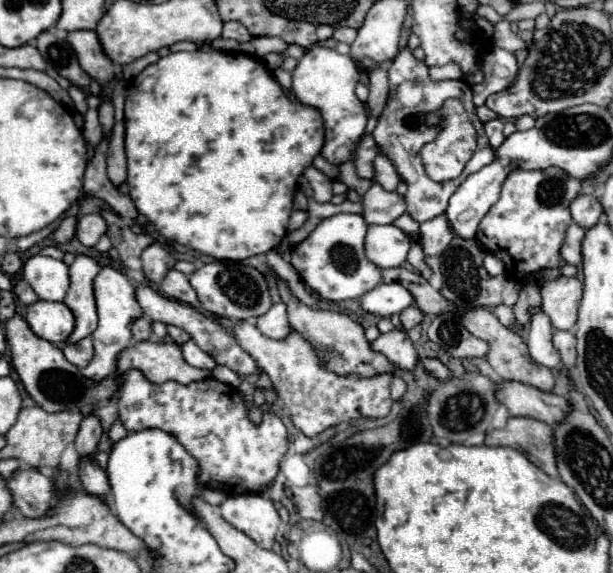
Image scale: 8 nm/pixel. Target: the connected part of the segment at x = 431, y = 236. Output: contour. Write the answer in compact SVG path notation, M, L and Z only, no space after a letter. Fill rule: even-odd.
M443 213L433 217L431 221L421 223L421 245L425 255L441 255L453 237L453 227Z

